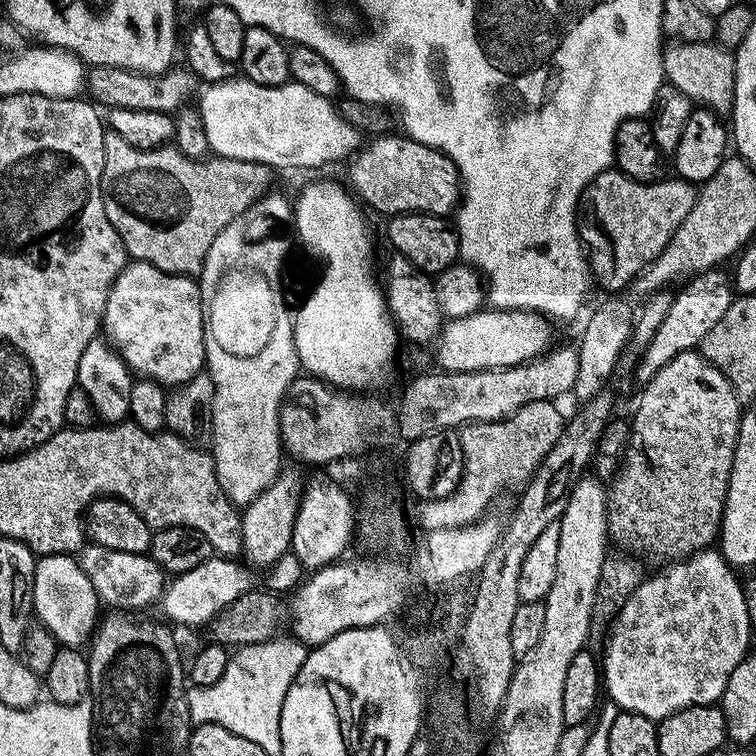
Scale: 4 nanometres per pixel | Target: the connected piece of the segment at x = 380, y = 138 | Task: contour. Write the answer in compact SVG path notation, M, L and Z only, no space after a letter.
M403 134L392 135L377 135L369 148L361 147L347 161L347 187L369 209L372 207L376 212L385 212L388 218L405 212L451 217L462 195L460 171L456 169L456 163L438 148L431 148Z

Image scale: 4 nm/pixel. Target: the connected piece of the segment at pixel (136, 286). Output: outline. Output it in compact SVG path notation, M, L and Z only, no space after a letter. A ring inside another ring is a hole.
M132 260L125 263L108 295L102 328L137 377L179 386L205 371L205 315L200 285L193 277L171 276L146 262Z

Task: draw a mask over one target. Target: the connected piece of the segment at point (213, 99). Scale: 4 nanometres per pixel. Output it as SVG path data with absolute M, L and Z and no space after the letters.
M233 78L231 80L223 80L221 84L209 84L203 89L199 95L198 109L202 120L202 126L205 128L206 138L209 140L210 149L215 155L225 156L231 160L245 160L246 162L254 162L255 164L267 164L273 170L279 168L320 168L323 164L332 164L335 160L341 162L347 161L361 147L362 136L357 132L354 126L350 126L350 122L346 122L346 118L342 118L339 107L329 97L322 94L314 94L314 90L310 90L307 86L295 82L289 82L282 86L258 86L254 82L243 78Z

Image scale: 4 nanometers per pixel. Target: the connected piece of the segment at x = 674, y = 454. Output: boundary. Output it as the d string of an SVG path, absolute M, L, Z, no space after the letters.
M696 350L666 362L641 392L624 465L607 489L608 535L625 553L679 562L717 543L742 402L726 377Z

